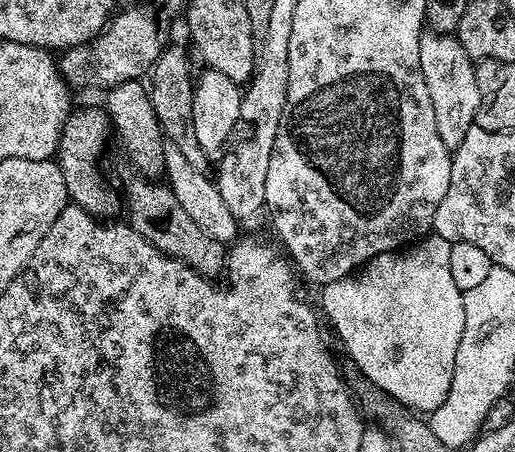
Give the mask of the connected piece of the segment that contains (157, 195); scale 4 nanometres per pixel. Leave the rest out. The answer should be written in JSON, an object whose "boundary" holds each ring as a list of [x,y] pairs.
{"boundary":[[[139,179],[127,185],[127,217],[126,224],[132,225],[149,243],[157,246],[161,252],[184,261],[193,269],[198,269],[204,275],[215,275],[225,265],[224,242],[213,239],[209,231],[205,231],[177,203],[177,195],[173,195],[171,186],[159,179]]]}

